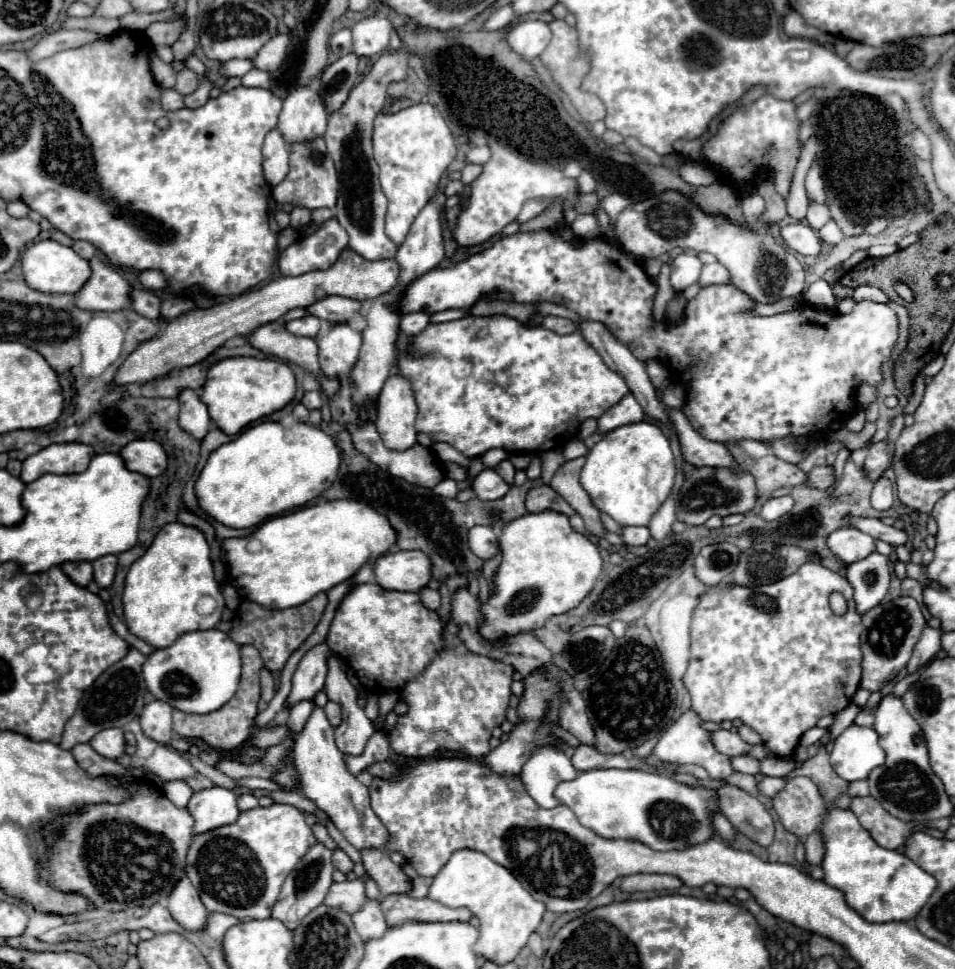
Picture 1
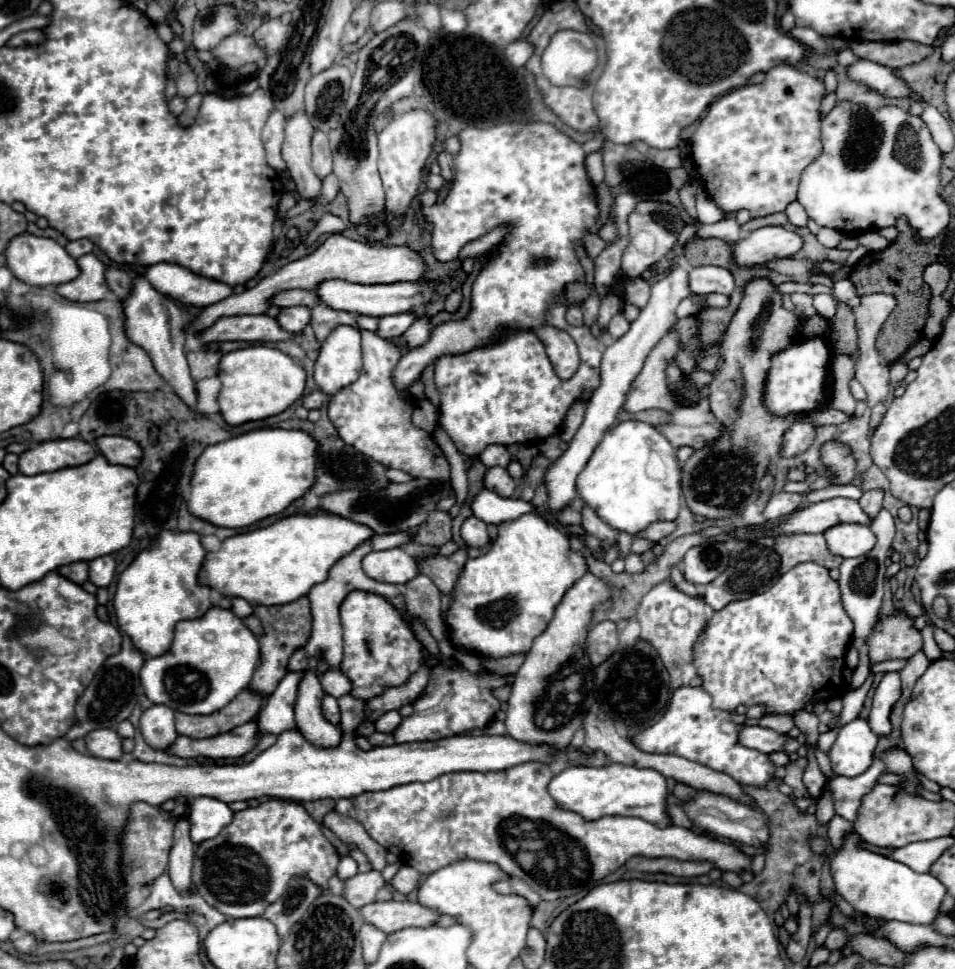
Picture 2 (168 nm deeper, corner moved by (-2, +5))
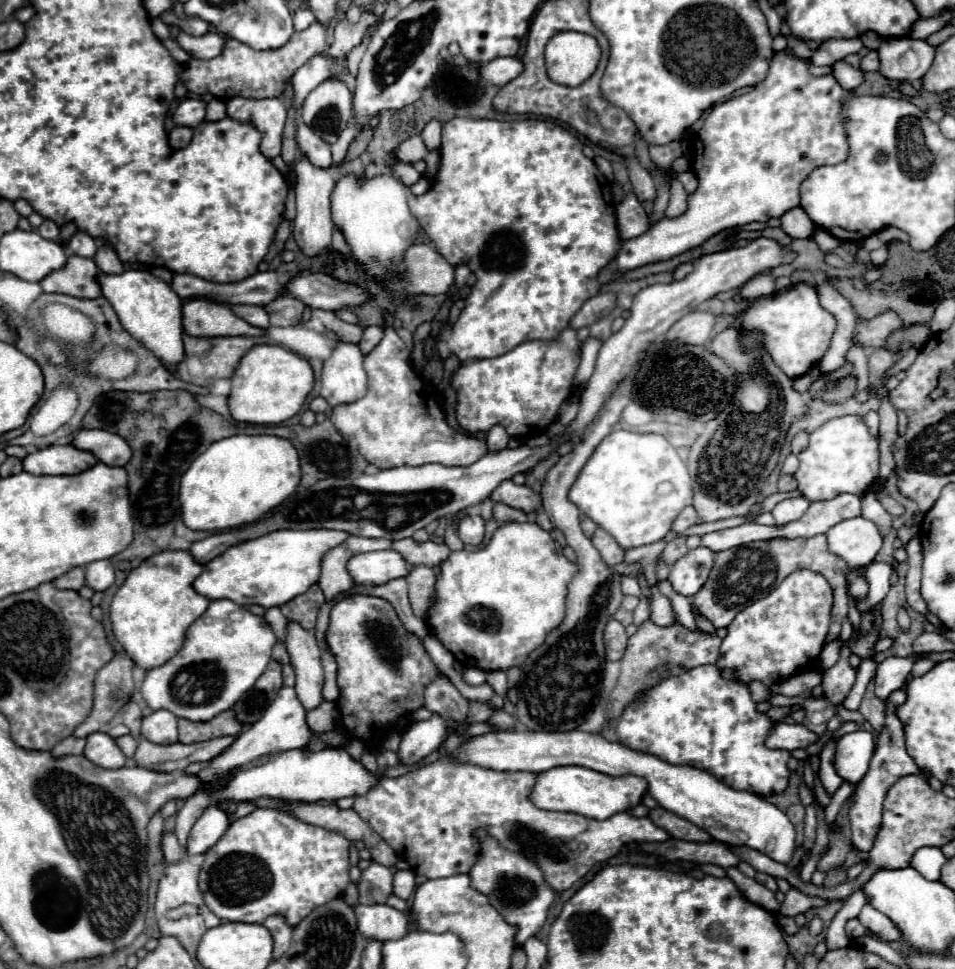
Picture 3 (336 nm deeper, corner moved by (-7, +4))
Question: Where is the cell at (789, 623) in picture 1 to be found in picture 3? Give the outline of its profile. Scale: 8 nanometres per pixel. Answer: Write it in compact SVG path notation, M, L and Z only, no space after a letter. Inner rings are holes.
M799 569L765 599L759 599L737 613L727 627L715 665L719 669L735 671L735 681L743 685L755 679L773 685L779 679L797 675L801 669L817 667L831 625L831 609L833 591L829 581L821 573Z

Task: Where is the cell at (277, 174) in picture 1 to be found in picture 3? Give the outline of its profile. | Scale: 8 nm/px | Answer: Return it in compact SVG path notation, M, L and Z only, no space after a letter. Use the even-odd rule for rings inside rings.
M233 97L227 101L227 115L239 121L251 121L257 129L265 131L261 153L267 159L281 155L281 135L287 117L287 107L281 99Z

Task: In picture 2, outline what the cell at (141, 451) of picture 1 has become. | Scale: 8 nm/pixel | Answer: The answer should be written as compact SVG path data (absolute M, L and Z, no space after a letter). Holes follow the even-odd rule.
M100 436L94 440L94 446L110 464L134 468L142 458L142 448L134 440L124 436Z

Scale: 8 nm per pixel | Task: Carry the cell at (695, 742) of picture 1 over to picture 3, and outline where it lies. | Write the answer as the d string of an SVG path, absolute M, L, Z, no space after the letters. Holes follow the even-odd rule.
M701 665L677 677L663 679L657 687L647 691L647 697L641 703L631 703L623 711L615 733L623 745L639 753L651 753L669 763L703 769L713 777L719 777L719 781L723 781L731 789L769 797L785 791L789 783L787 759L791 757L789 751L781 751L781 749L773 751L765 747L765 735L771 727L773 723L767 719L767 715L757 713L751 693L745 685L721 677L721 671L715 665Z

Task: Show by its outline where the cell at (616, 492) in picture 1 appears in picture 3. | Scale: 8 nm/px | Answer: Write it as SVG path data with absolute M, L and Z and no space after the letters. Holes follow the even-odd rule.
M615 429L581 469L569 499L591 521L611 533L623 549L631 549L661 541L681 509L691 505L693 493L687 465L663 435Z

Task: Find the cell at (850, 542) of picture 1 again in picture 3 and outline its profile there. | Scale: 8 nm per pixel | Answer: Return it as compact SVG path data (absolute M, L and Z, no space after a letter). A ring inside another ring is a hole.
M855 517L833 525L827 531L831 553L839 555L847 565L871 563L883 545L883 537L875 523Z

